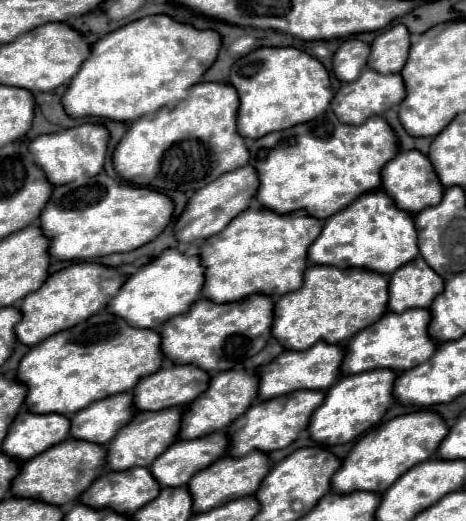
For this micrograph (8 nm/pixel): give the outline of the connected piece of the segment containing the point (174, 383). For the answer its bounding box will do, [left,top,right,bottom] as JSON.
[134,365,210,411]

